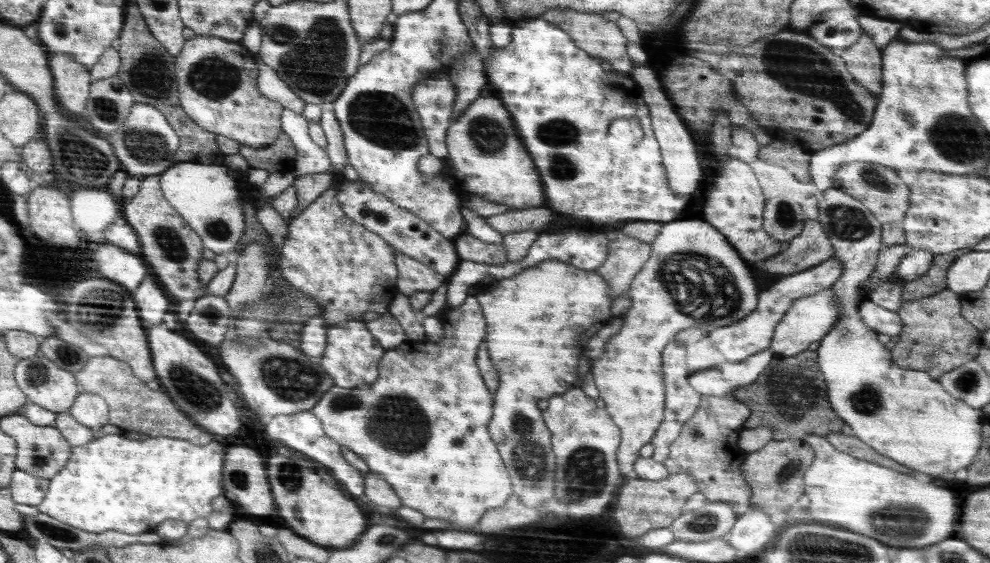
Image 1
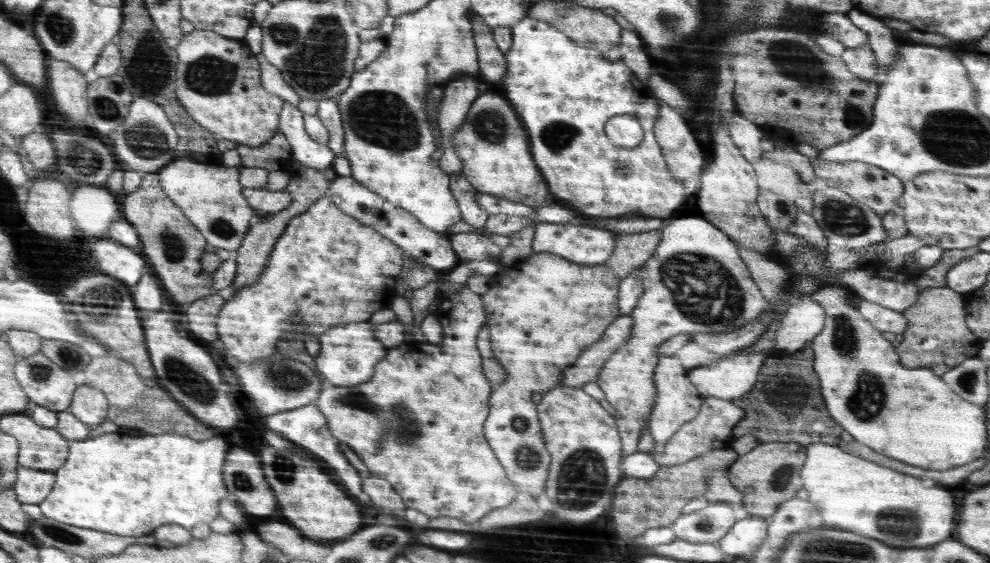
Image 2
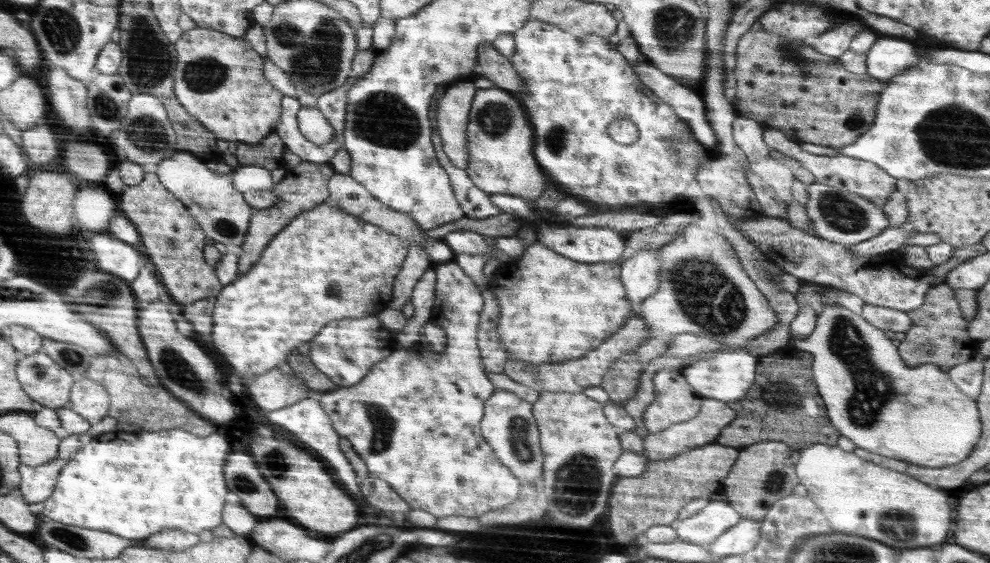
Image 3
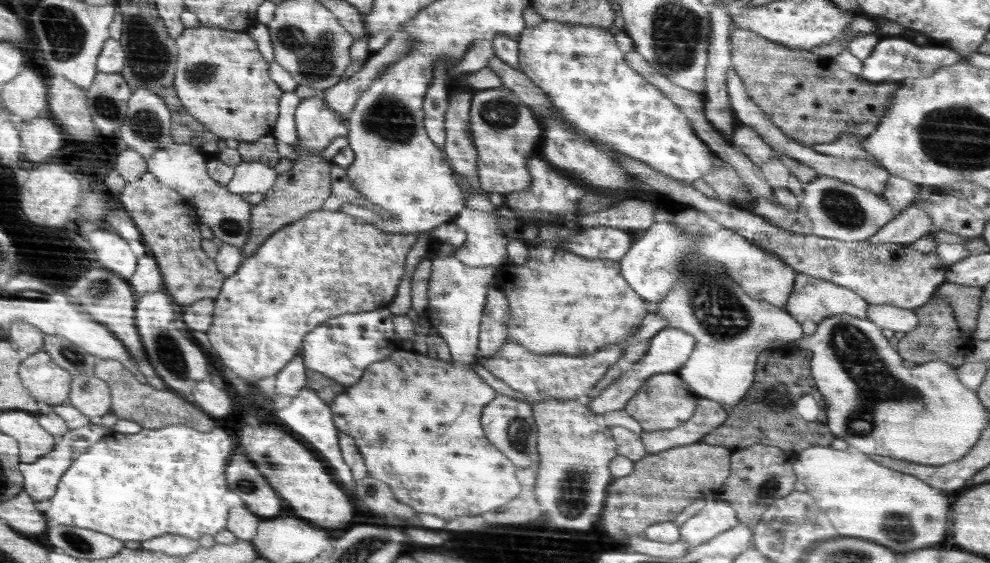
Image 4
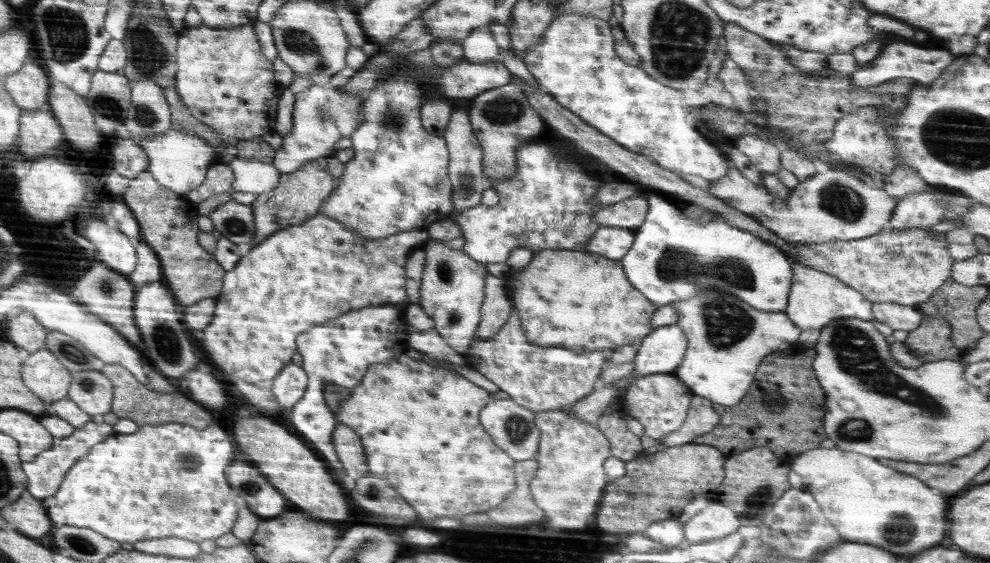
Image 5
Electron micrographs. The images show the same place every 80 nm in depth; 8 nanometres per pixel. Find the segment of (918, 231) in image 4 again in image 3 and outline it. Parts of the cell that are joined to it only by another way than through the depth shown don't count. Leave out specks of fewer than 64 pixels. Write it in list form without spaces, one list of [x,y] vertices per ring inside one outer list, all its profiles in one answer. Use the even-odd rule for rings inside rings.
[[[906,219],[898,226],[888,225],[877,237],[859,242],[858,244],[849,247],[851,253],[855,257],[867,257],[875,254],[889,253],[890,251],[900,250],[903,246],[903,242],[915,234],[917,228],[915,224],[910,220]]]

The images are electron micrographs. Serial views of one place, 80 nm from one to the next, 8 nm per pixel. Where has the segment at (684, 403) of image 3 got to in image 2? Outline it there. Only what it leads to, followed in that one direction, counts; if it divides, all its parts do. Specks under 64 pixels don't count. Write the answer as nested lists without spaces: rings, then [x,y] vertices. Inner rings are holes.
[[[674,353],[660,355],[660,362],[654,369],[653,381],[656,387],[657,399],[653,404],[649,418],[649,429],[655,440],[655,451],[657,455],[663,453],[663,446],[666,441],[685,423],[692,420],[702,406],[704,396],[688,380],[686,370],[682,368],[680,360],[674,358]]]

